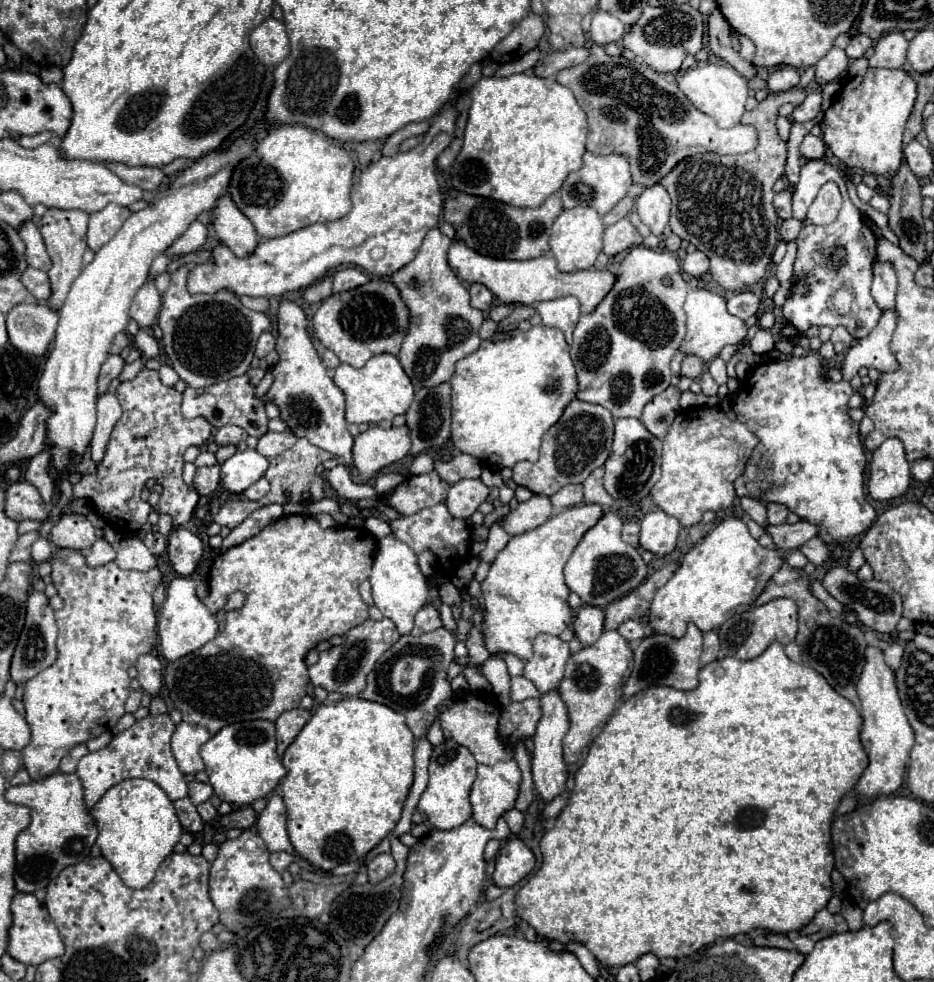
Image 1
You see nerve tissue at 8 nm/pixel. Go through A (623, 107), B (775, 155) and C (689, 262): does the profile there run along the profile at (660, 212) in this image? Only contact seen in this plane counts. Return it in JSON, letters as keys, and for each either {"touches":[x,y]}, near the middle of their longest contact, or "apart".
{"A":{"touches":[653,185]},"B":{"touches":[670,201]},"C":"apart"}

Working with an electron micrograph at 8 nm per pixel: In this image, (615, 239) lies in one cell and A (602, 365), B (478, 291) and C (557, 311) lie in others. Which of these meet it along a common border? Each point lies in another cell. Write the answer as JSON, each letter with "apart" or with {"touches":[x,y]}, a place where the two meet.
{"A":{"touches":[631,248]},"B":"apart","C":"apart"}

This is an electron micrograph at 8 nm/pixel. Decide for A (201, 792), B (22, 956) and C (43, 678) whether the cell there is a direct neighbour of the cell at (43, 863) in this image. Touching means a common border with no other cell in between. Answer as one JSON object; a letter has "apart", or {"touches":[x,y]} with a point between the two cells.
{"A":"apart","B":{"touches":[25,892]},"C":{"touches":[45,776]}}

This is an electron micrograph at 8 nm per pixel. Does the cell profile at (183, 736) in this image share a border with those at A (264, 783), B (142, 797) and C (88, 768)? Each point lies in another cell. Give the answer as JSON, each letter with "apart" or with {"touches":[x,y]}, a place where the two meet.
{"A":{"touches":[199,752]},"B":"apart","C":{"touches":[173,753]}}

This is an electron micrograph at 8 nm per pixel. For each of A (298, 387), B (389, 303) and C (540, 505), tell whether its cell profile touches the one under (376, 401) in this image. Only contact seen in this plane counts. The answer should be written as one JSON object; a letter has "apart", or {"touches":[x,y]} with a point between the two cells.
{"A":{"touches":[344,399]},"B":{"touches":[368,359]},"C":"apart"}

